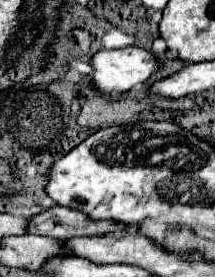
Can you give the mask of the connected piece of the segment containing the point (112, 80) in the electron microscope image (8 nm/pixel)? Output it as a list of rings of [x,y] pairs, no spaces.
[[[125,47],[113,51],[99,51],[91,61],[95,73],[91,81],[97,91],[125,93],[139,83],[145,83],[155,71],[159,71],[159,59],[145,49]]]

